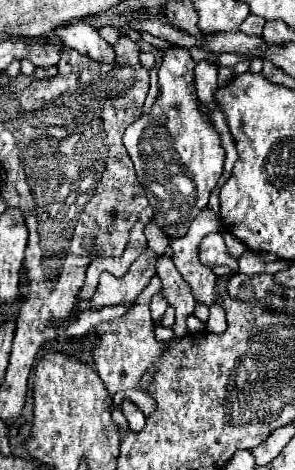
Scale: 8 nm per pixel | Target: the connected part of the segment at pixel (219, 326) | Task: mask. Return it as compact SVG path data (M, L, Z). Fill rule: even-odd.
M215 299L211 303L211 315L209 315L209 321L207 321L207 329L213 331L213 333L223 333L225 331L225 311L223 311L223 301L221 299Z

